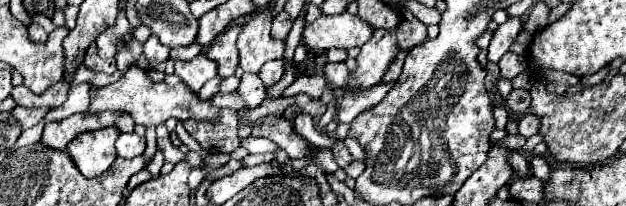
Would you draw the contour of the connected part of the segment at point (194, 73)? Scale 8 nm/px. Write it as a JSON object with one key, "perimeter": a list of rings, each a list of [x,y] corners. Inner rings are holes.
{"perimeter":[[[200,54],[190,62],[174,62],[174,70],[192,92],[198,92],[204,82],[216,76],[216,62],[206,54]]]}

